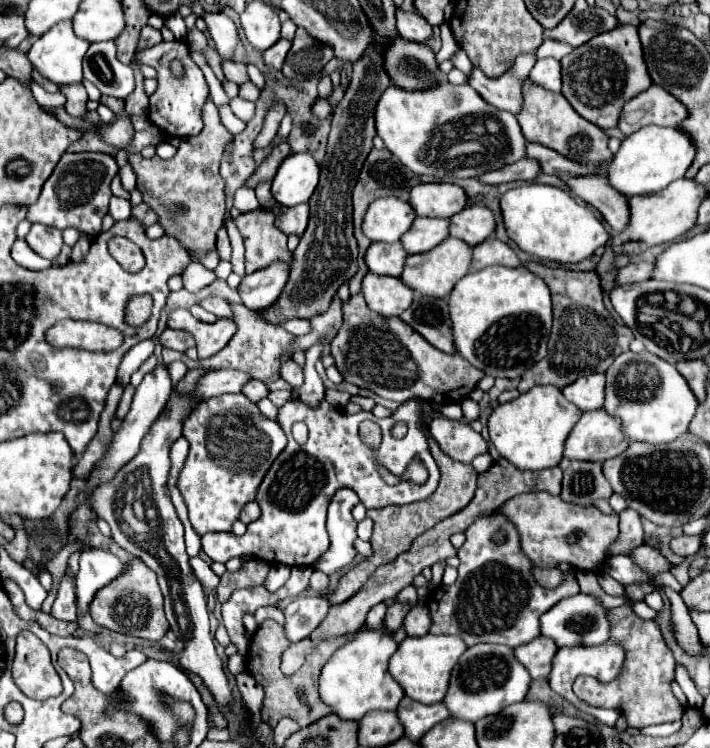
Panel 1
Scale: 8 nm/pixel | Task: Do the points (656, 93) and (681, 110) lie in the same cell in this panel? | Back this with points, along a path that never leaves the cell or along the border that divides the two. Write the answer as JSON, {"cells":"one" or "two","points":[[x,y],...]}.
{"cells":"one","points":[[668,106]]}

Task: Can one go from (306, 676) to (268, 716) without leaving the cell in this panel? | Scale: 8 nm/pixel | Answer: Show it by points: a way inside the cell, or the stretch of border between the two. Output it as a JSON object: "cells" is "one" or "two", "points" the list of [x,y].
{"cells":"one","points":[[287,698]]}

